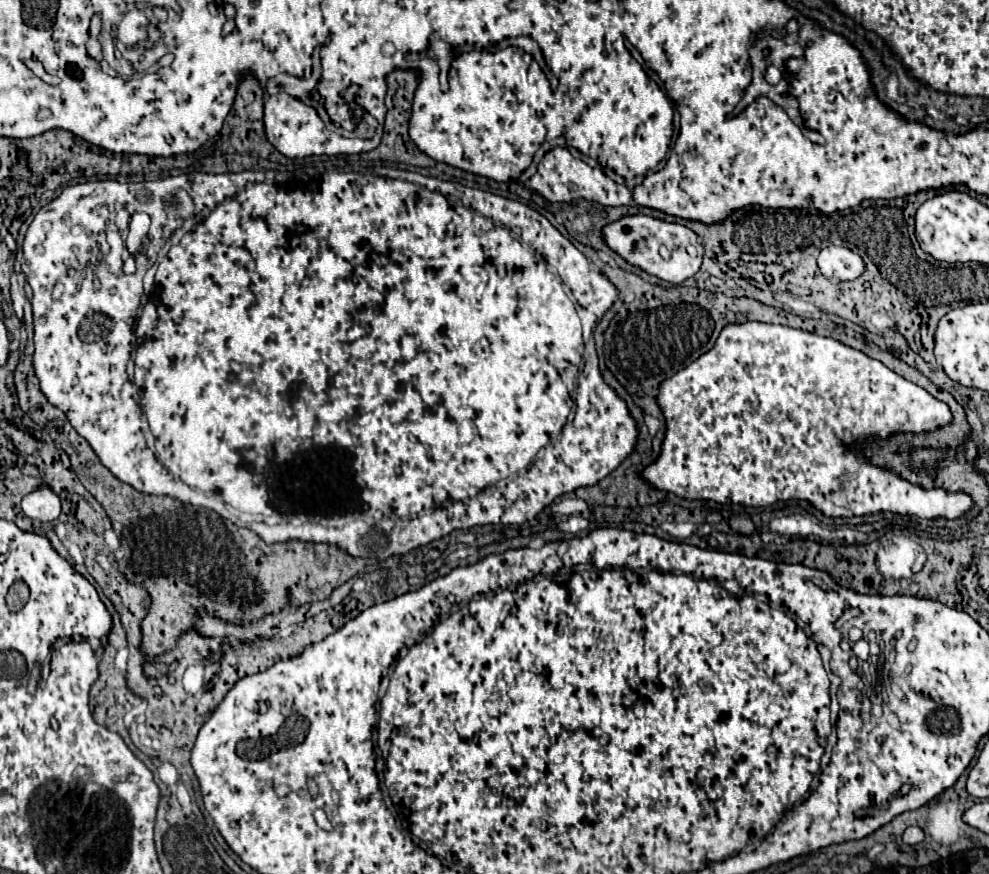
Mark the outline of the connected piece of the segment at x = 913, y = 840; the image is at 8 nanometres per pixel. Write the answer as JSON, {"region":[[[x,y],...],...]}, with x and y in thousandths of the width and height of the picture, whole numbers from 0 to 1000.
{"region":[[[918,946],[918,949],[914,951],[912,960],[914,960],[914,965],[918,965],[918,967],[926,967],[926,965],[930,965],[930,962],[934,960],[934,951],[930,951],[930,946]]]}

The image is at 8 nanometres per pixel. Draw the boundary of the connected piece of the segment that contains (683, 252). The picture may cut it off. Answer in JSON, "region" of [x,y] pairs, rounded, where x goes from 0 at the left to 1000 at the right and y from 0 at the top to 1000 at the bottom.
{"region":[[[635,246],[609,260],[609,273],[631,299],[675,324],[690,324],[706,312],[710,303],[712,283],[708,280],[706,269],[688,255],[675,255],[655,246]]]}

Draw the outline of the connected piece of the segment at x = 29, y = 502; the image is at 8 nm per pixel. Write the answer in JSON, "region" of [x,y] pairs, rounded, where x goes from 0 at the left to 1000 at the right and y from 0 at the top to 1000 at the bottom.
{"region":[[[40,557],[22,571],[22,585],[30,594],[53,598],[61,589],[61,571],[49,557]]]}

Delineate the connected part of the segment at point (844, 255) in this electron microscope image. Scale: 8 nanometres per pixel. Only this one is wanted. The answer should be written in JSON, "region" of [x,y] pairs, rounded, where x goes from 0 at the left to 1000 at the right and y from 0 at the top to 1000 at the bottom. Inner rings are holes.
{"region":[[[839,280],[829,287],[827,305],[829,305],[829,312],[837,319],[845,317],[849,322],[857,322],[874,312],[874,296],[861,285]]]}

